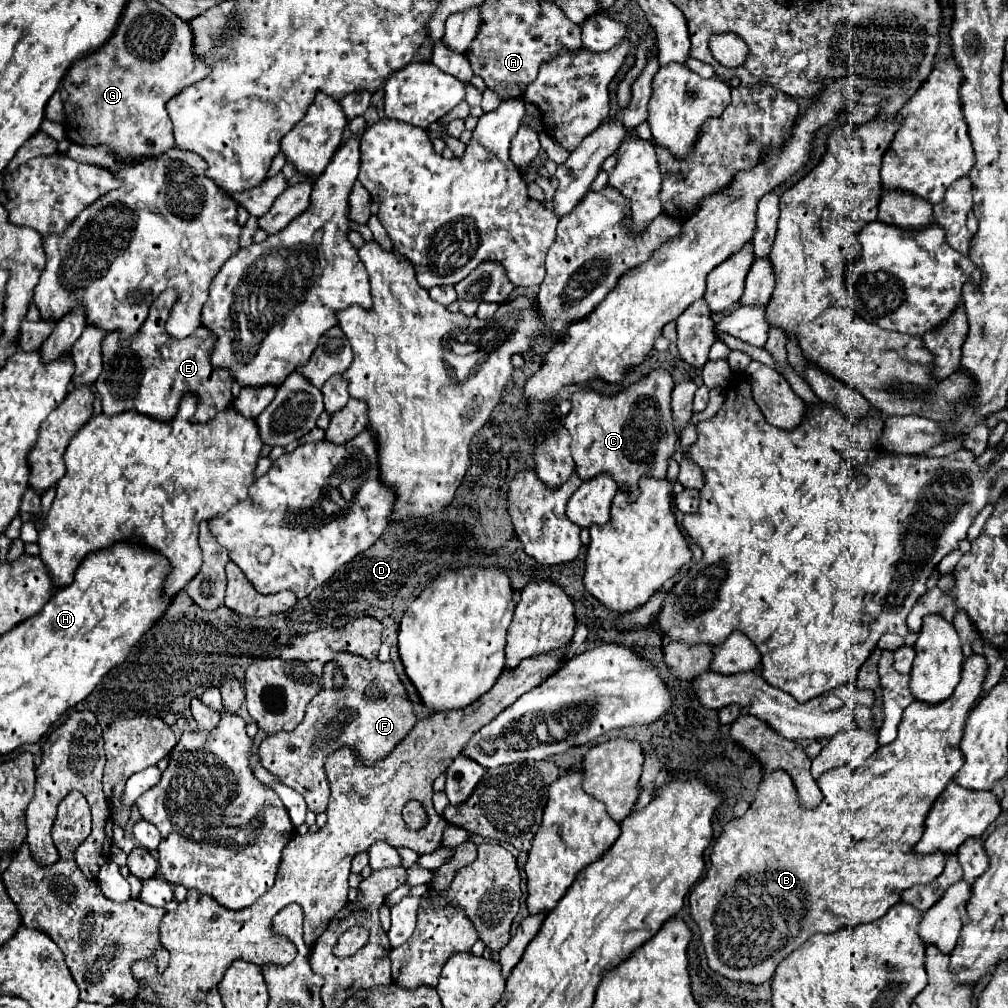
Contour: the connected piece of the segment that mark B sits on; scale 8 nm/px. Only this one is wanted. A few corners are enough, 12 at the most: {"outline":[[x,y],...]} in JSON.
{"outline":[[985,658],[799,806],[777,770],[689,896],[707,964],[763,984],[813,934],[935,882],[917,856]]}

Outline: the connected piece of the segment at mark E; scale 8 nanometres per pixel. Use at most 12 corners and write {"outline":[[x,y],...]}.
{"outline":[[175,290],[129,340],[103,338],[103,414],[177,414],[183,394],[207,422],[231,404],[215,336],[165,332]]}

